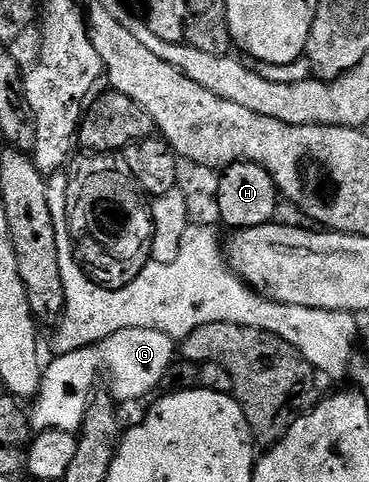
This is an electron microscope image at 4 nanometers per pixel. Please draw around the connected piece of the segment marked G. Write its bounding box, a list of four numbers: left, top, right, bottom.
[29,328,176,433]

